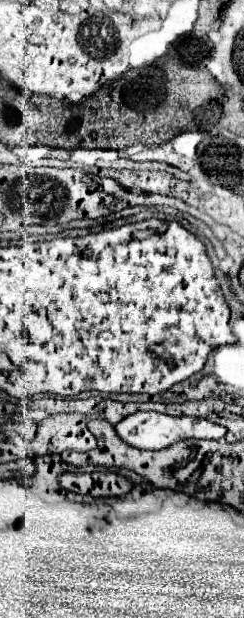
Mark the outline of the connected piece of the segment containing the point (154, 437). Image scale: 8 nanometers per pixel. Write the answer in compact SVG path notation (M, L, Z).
M136 412L136 414L130 414L122 422L118 422L114 428L116 428L118 436L126 444L130 444L134 448L140 448L140 450L162 450L162 448L168 448L174 442L188 440L188 438L220 440L226 434L226 428L224 426L212 424L210 420L192 418L192 416L180 416L180 418L176 418L176 416L160 414L160 412Z

